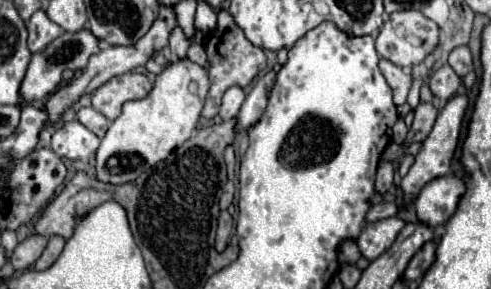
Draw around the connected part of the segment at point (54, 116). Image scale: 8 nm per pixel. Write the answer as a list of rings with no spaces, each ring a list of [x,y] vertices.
[[[161,5],[155,23],[151,25],[151,29],[149,29],[135,45],[127,45],[127,47],[123,47],[123,45],[105,45],[99,53],[95,53],[95,55],[89,59],[85,71],[81,71],[67,87],[63,87],[63,89],[59,89],[55,95],[51,95],[51,99],[49,99],[47,105],[45,105],[45,109],[47,109],[47,113],[49,113],[49,123],[55,123],[55,121],[71,107],[71,103],[75,103],[81,95],[93,93],[97,87],[101,87],[105,81],[109,81],[109,79],[115,77],[115,75],[123,75],[123,73],[129,73],[129,71],[133,71],[133,69],[145,65],[155,51],[161,51],[161,49],[169,43],[169,35],[171,35],[171,31],[173,31],[175,27],[177,27],[175,11],[173,11],[171,7]]]

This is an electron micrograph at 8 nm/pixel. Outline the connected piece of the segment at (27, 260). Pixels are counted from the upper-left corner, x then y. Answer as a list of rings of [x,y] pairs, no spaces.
[[[31,235],[13,249],[9,261],[17,271],[25,271],[27,267],[31,267],[39,259],[39,255],[43,253],[45,247],[47,247],[47,237]]]

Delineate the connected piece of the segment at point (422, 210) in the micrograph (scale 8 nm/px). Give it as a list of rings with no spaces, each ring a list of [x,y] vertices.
[[[457,175],[433,179],[417,195],[417,219],[427,227],[445,225],[457,209],[457,199],[461,199],[461,191],[465,191],[465,187],[461,187],[461,177]]]

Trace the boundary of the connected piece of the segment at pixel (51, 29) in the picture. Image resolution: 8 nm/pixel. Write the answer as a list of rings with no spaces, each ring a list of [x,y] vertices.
[[[43,9],[31,15],[31,19],[27,21],[27,31],[29,31],[29,51],[31,53],[45,49],[53,39],[57,39],[57,35],[63,33],[61,27],[57,27],[57,23],[53,23]]]

